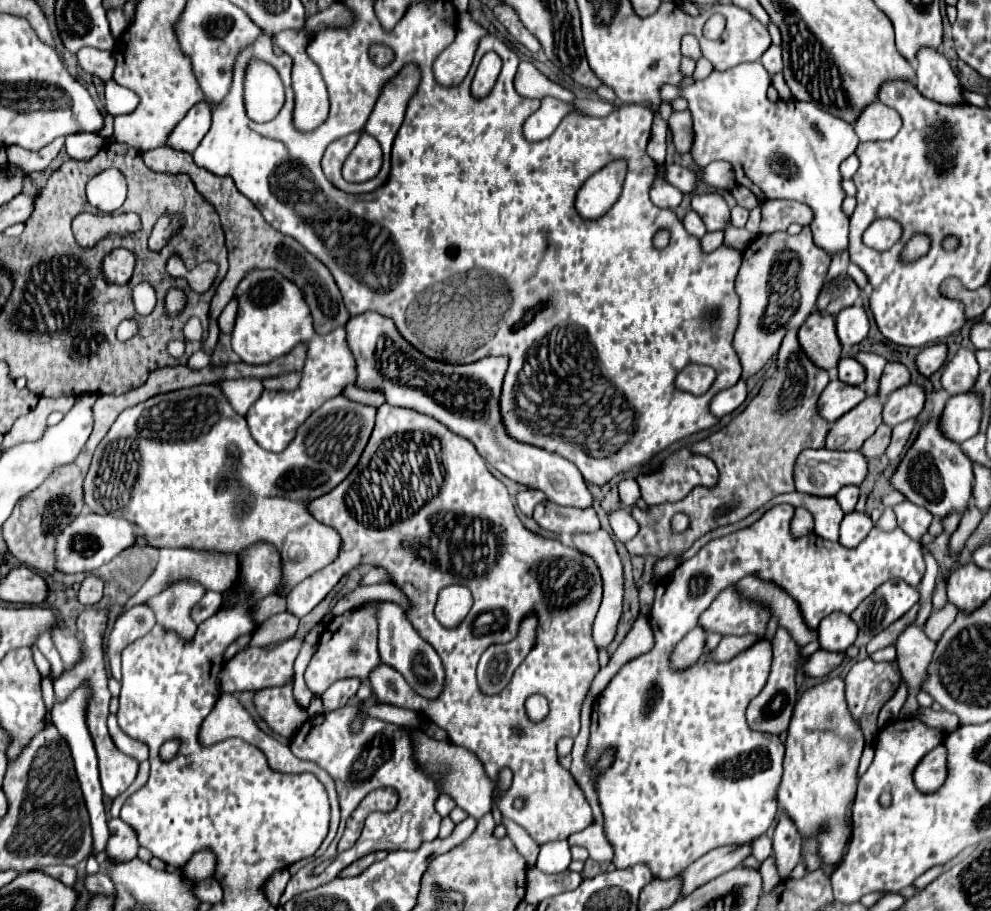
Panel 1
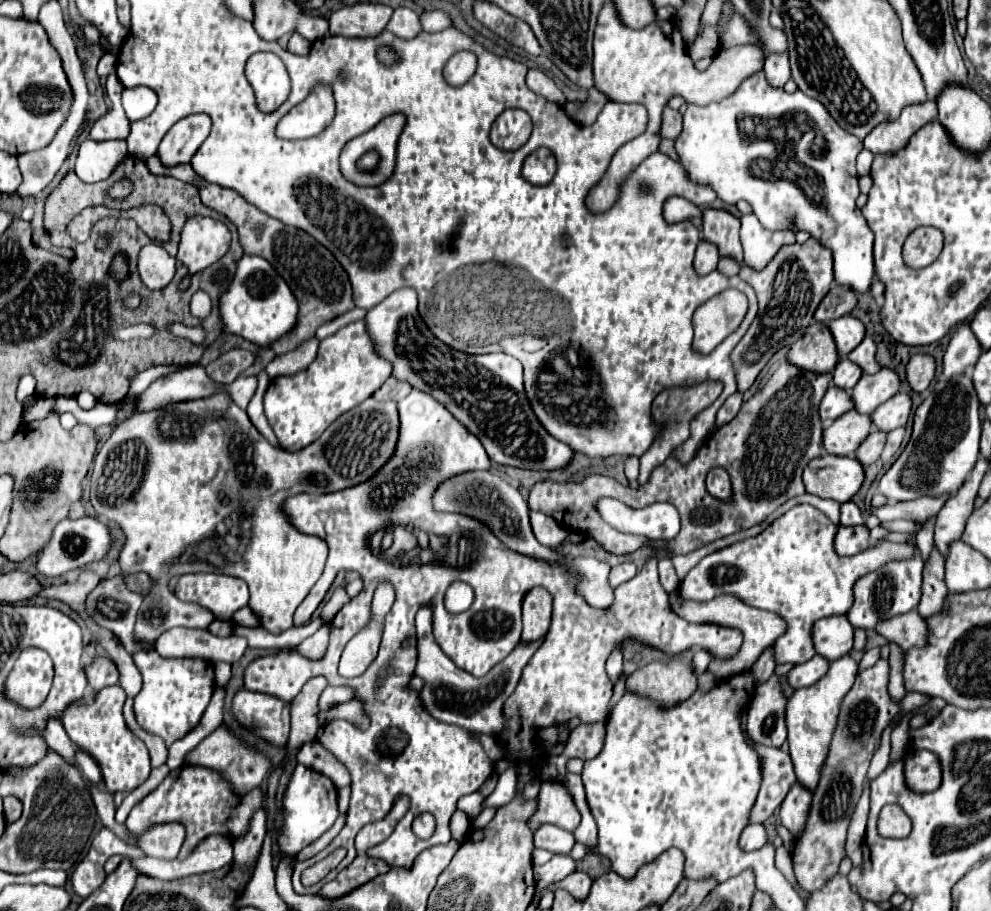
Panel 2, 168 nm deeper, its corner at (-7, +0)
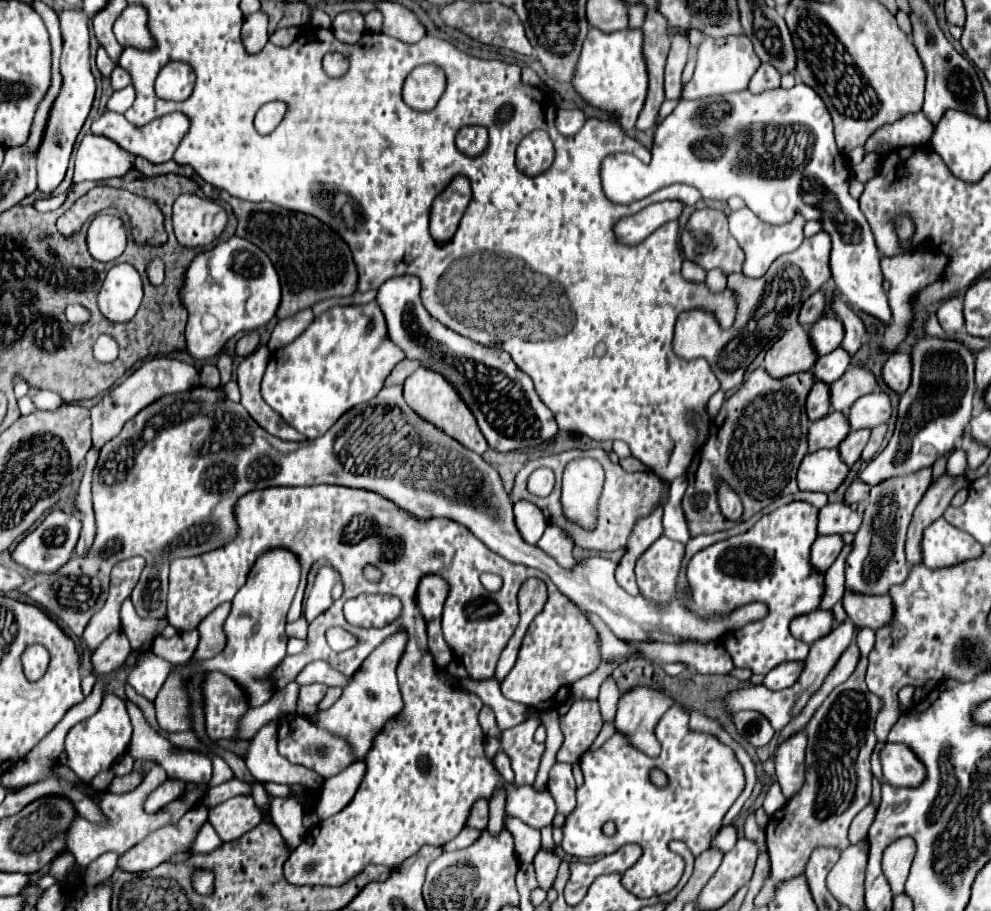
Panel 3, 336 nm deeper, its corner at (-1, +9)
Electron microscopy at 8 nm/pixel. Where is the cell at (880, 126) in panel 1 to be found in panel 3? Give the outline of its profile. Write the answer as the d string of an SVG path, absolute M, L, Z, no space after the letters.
M917 111L915 115L905 115L903 119L895 123L887 123L879 127L865 143L867 153L875 153L875 147L883 147L883 143L891 145L893 149L907 147L907 145L925 145L931 139L933 123L923 115L923 111Z

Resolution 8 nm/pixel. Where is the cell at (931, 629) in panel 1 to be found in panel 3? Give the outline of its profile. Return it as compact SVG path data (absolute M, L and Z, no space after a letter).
M943 475L937 483L933 483L925 497L921 499L921 503L917 505L915 513L913 513L913 521L909 525L909 533L907 533L907 547L905 547L905 553L907 553L907 563L911 567L915 565L921 565L921 537L923 537L923 531L939 517L943 517L945 509L949 507L953 495L967 485L967 479L961 479L961 477L947 477Z

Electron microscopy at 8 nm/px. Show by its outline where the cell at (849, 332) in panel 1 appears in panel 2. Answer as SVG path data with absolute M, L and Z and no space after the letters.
M843 316L833 320L829 324L829 330L833 334L839 358L857 348L857 344L861 344L861 340L865 338L865 326L853 316Z

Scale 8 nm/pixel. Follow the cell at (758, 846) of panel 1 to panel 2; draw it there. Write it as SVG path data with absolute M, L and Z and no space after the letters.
M761 824L745 826L741 832L741 838L739 838L739 846L743 850L757 850L757 848L765 846L765 842L767 842L767 834Z

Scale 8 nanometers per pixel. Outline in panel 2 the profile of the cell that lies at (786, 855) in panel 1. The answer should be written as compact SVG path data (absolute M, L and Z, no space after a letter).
M795 782L789 788L789 794L785 796L781 804L781 812L779 812L781 824L789 828L793 838L801 836L809 808L811 808L811 790L807 790L801 782Z

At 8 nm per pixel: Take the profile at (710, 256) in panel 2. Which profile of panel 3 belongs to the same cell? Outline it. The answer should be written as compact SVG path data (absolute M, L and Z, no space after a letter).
M683 261L683 277L689 281L703 281L707 275L707 271L703 271L703 267L695 267L691 261Z

